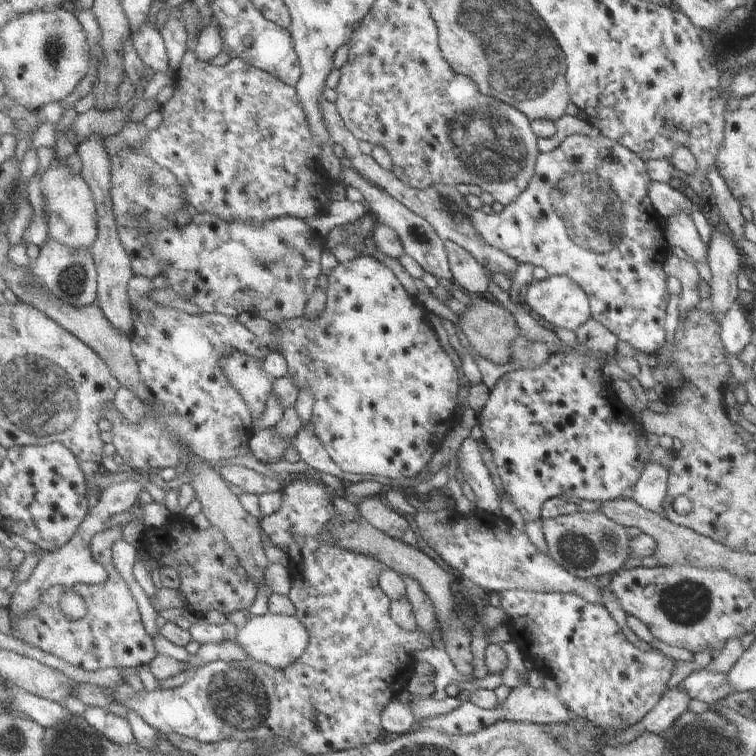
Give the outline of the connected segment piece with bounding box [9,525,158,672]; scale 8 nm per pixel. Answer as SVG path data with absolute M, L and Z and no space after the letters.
M117 525L109 532L99 532L91 542L93 558L105 567L108 578L103 584L81 582L75 585L77 594L81 594L87 604L87 614L81 620L71 620L61 610L65 585L55 585L41 596L41 604L35 610L35 616L21 614L17 620L13 620L9 634L30 645L28 649L35 648L43 653L52 654L71 666L79 666L89 672L105 668L120 669L138 661L144 661L149 665L158 655L157 648L153 644L153 638L145 632L139 606L129 586L113 565L111 556L111 546L122 540L123 527Z

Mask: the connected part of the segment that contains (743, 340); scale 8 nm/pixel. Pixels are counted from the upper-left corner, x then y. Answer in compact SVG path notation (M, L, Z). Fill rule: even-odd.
M732 307L717 321L719 340L729 354L739 354L750 343L751 328L739 307Z

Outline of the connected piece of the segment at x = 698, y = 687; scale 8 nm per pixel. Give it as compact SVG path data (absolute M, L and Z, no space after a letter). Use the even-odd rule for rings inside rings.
M705 669L689 671L686 678L678 684L689 699L695 698L710 707L718 705L727 694L733 693L727 682L727 674Z

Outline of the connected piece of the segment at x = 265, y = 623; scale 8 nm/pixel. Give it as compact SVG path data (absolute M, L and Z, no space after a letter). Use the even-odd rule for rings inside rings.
M267 612L265 615L253 615L249 624L245 624L245 628L237 630L235 642L243 648L243 653L247 652L255 662L283 670L303 656L311 644L311 634L297 616Z

